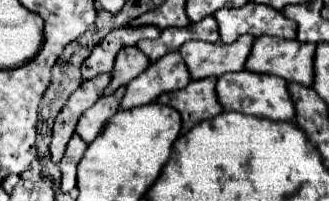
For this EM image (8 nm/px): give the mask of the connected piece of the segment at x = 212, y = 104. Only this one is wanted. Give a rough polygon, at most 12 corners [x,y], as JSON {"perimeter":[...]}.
{"perimeter":[[216,77],[168,93],[182,133],[224,111]]}

